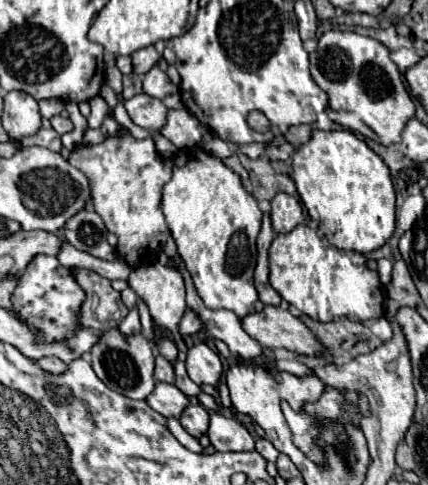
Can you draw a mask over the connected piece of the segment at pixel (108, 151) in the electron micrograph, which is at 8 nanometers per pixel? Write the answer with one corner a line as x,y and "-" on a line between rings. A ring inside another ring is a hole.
127,133
109,137
99,145
83,145
71,151
69,163
85,173
91,187
93,209
99,213
109,233
119,237
117,257
129,263
129,267
157,263
157,255
169,237
159,205
161,189
171,179
173,163
157,153
153,135
135,139

